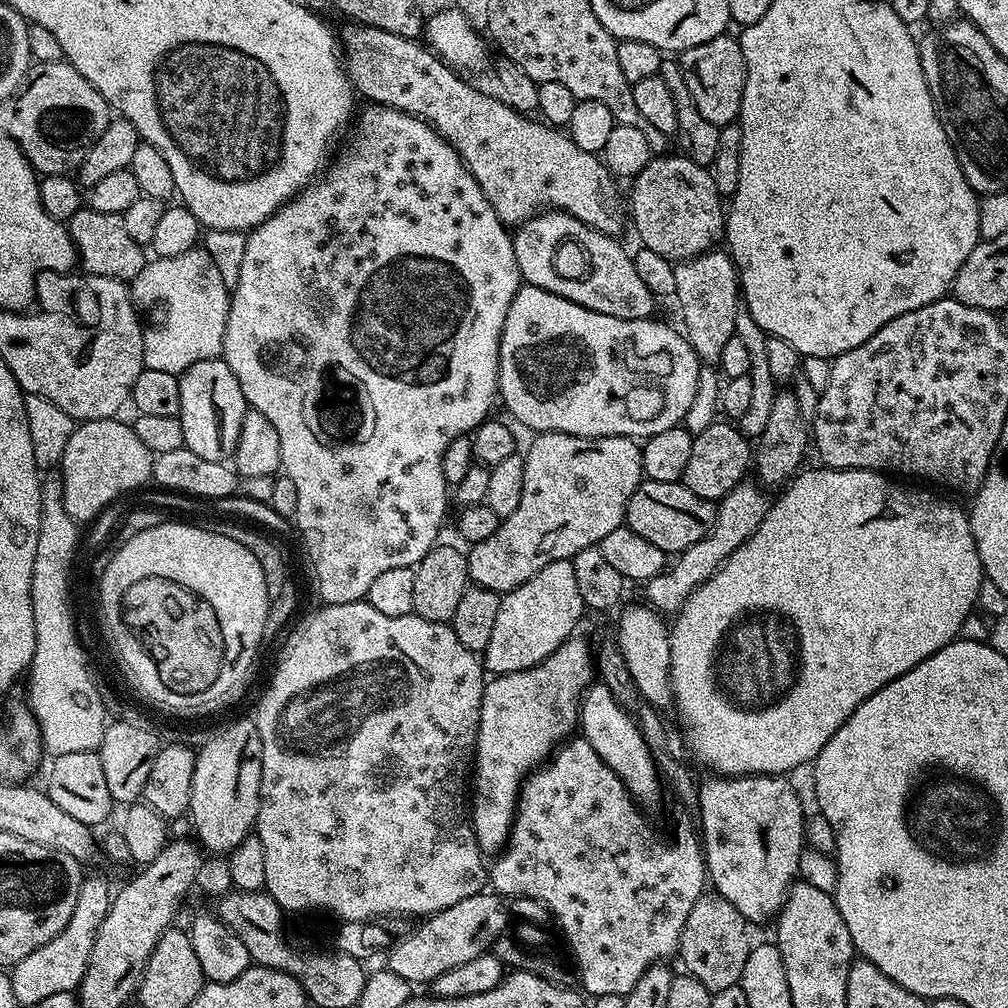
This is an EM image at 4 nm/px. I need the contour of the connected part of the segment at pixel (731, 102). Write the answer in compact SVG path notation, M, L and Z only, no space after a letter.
M725 34L710 38L710 42L702 42L702 46L694 46L679 53L678 63L682 78L686 78L690 98L694 98L694 106L698 106L698 114L702 114L706 122L723 126L733 123L739 117L746 82L746 66L739 39L735 35Z

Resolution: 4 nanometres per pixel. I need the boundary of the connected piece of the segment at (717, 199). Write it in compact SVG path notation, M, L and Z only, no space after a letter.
M657 155L631 181L632 184L632 224L636 227L639 243L645 248L662 254L662 258L673 262L693 260L703 252L713 251L716 244L726 236L726 204L714 186L711 171L705 165L694 162L688 156Z

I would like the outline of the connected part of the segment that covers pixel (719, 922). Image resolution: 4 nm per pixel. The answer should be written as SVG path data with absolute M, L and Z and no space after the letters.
M715 890L705 891L690 909L686 926L682 926L678 960L684 963L683 971L698 978L698 982L702 982L702 986L712 993L739 984L746 958L754 947L753 941L748 941L748 928L749 921L738 914L738 910L734 910L726 898L719 896Z

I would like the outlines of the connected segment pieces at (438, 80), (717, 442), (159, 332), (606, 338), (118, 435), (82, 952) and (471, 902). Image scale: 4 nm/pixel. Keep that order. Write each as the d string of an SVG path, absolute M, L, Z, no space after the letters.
M355 22L347 25L349 28L345 30L344 36L342 32L342 63L344 71L348 73L348 81L352 83L353 89L357 93L360 92L365 96L365 101L373 104L384 104L388 108L397 108L399 112L405 112L411 116L417 116L419 120L425 122L442 137L442 139L457 152L468 168L470 174L474 178L474 182L478 184L482 190L482 194L486 196L486 202L490 202L490 206L494 210L494 214L498 216L501 223L505 226L519 226L529 219L533 214L539 213L541 210L555 210L557 212L568 212L574 218L578 218L586 226L590 226L594 230L604 233L605 236L615 237L616 231L620 228L620 212L616 209L616 202L612 198L612 183L613 177L610 175L607 168L604 167L601 157L599 155L587 152L586 150L578 150L578 146L574 146L574 142L563 131L557 130L536 118L525 118L521 113L516 112L500 99L499 95L492 94L487 96L484 92L479 92L472 84L467 84L463 75L452 71L442 60L440 60L432 51L430 51L423 43L416 40L407 40L398 34L390 34L386 30L378 30L377 28L370 28L361 26Z
M715 422L693 435L690 446L690 459L686 462L682 483L698 498L706 498L719 502L734 486L738 486L749 475L750 465L754 460L754 448L750 440L740 432L739 427L732 422Z
M203 246L186 250L186 254L149 259L130 281L130 291L137 305L147 302L148 292L164 303L160 324L144 328L145 368L179 374L194 362L215 360L223 353L230 289Z
M524 284L516 292L514 302L510 302L510 310L506 314L504 329L500 335L500 379L499 399L504 400L508 412L520 424L533 428L533 433L561 432L575 436L631 436L647 438L654 434L662 434L662 430L677 427L691 408L698 390L699 372L702 362L696 351L689 346L679 331L676 332L668 324L659 324L656 318L646 320L623 320L610 318L610 314L598 314L594 310L586 310L586 306L578 306L566 298L553 292L542 290L533 284Z
M120 418L77 423L58 463L66 514L77 522L94 519L111 500L151 481L153 459L154 453L138 438L131 423L123 424Z
M85 875L81 879L70 922L66 922L64 929L54 938L50 938L46 946L38 946L34 954L26 954L22 962L12 965L10 975L17 1005L31 1006L42 998L63 992L75 993L79 989L84 981L94 938L98 934L102 918L106 918L112 897L113 893L110 888L108 892L108 884L102 877Z
M485 890L470 898L462 898L462 902L454 902L446 910L421 919L420 924L405 940L397 939L387 949L387 971L398 974L398 978L408 981L409 985L431 985L438 974L446 974L446 970L454 970L454 966L463 966L470 958L478 958L489 951L492 943L499 936L505 935L508 928L508 908L501 897Z

